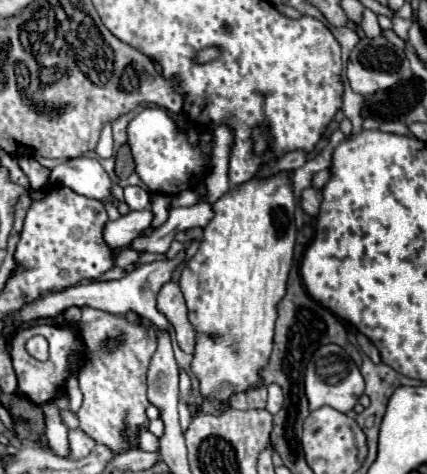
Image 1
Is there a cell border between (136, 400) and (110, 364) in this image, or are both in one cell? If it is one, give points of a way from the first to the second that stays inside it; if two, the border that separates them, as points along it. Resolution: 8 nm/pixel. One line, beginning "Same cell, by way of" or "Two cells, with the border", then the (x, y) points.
Same cell, by way of (124, 380)

